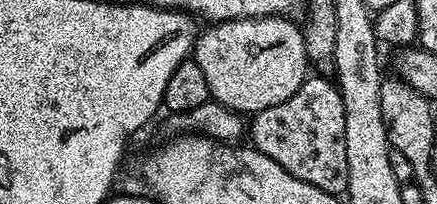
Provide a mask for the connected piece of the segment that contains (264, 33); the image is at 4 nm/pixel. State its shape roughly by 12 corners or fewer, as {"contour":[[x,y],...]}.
{"contour":[[288,17],[216,21],[193,60],[244,116],[309,77]]}

